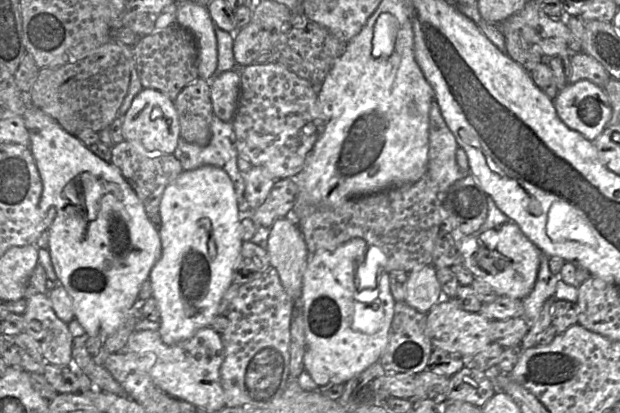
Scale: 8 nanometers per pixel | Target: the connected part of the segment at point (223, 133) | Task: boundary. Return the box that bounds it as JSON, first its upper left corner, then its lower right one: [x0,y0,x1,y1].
[174,115,245,211]

